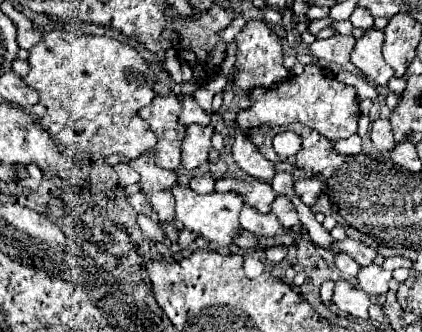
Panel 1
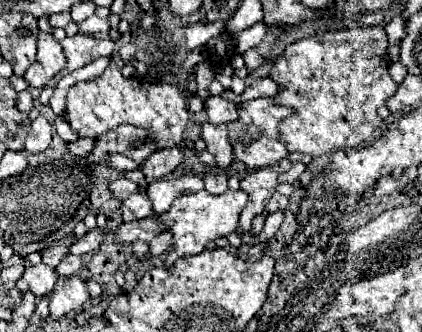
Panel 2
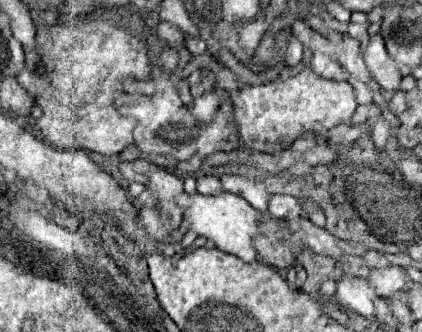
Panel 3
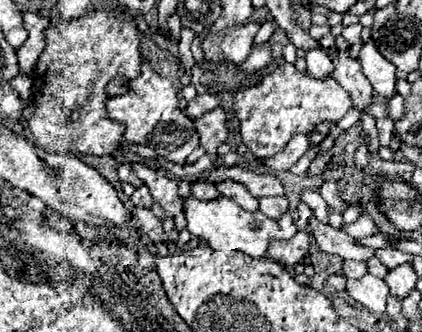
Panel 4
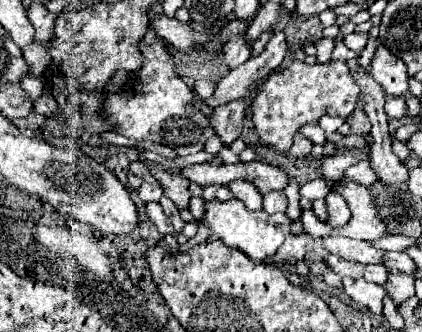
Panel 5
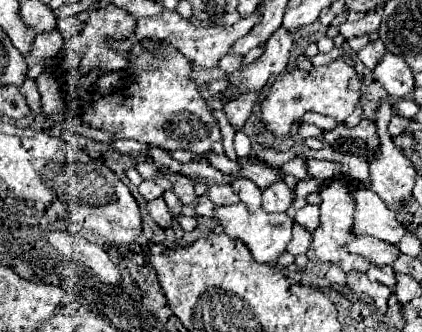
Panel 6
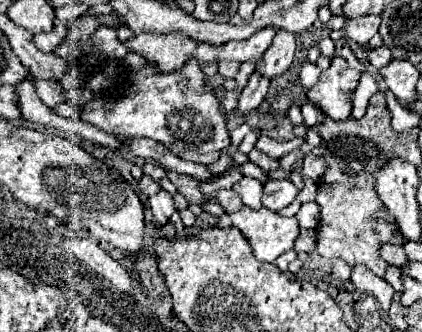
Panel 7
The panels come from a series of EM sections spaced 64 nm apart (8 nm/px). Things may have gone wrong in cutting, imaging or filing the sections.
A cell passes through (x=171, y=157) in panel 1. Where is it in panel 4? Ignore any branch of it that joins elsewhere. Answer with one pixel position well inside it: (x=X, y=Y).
(x=152, y=116)

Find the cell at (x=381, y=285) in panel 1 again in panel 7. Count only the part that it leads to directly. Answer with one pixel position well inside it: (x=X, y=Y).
(x=414, y=291)

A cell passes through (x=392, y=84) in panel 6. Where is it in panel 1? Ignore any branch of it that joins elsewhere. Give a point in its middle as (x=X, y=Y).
(x=367, y=58)

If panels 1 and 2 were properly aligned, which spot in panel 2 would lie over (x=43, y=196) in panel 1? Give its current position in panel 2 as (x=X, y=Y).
(x=378, y=196)

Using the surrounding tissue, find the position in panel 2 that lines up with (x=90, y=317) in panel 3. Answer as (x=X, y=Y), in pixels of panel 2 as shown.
(x=331, y=317)

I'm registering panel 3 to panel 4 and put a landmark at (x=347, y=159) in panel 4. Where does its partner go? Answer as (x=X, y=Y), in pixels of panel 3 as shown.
(x=354, y=156)

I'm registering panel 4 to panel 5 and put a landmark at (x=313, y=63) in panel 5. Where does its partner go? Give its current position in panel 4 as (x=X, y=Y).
(x=306, y=66)

